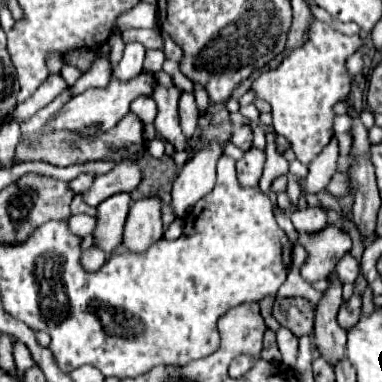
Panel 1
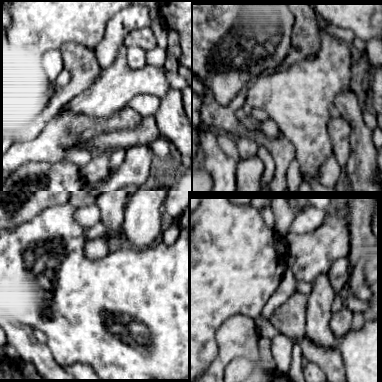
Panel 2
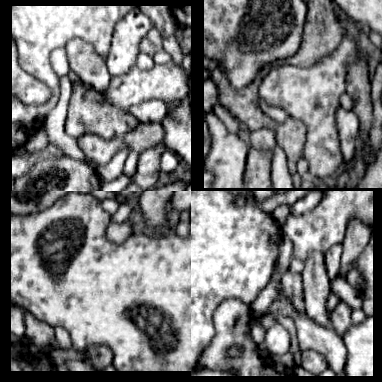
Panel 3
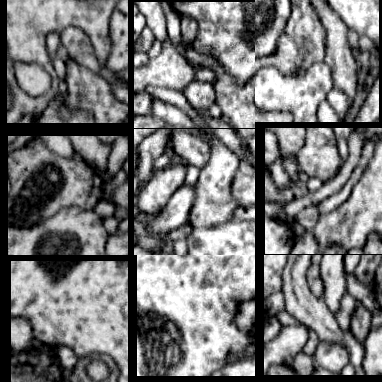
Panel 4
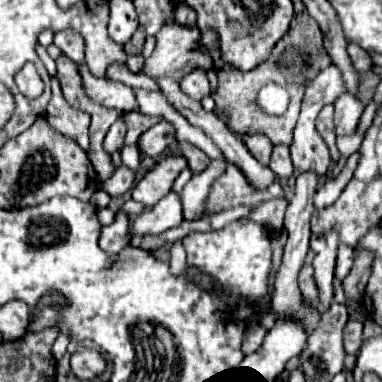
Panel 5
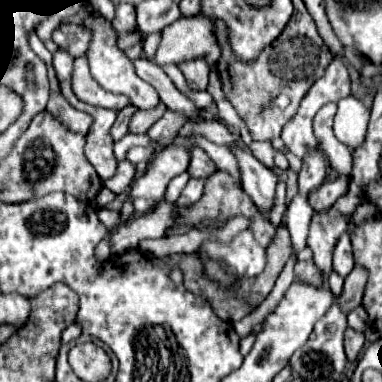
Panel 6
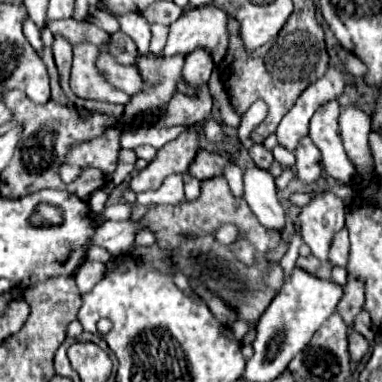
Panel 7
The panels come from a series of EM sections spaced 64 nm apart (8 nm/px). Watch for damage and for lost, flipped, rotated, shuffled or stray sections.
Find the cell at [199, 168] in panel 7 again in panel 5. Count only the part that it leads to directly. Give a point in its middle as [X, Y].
[195, 156]

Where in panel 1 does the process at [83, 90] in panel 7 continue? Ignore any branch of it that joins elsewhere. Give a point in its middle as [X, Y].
[145, 107]

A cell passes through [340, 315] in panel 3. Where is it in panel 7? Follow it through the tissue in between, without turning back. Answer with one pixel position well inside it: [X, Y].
[358, 344]

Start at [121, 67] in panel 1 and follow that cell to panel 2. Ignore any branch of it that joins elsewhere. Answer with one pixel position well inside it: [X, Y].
[136, 61]

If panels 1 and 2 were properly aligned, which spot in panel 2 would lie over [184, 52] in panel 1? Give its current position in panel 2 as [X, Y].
[186, 53]

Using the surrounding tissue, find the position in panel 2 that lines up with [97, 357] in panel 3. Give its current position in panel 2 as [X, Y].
[81, 367]

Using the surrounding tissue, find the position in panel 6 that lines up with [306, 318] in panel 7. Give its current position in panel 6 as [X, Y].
[303, 319]

